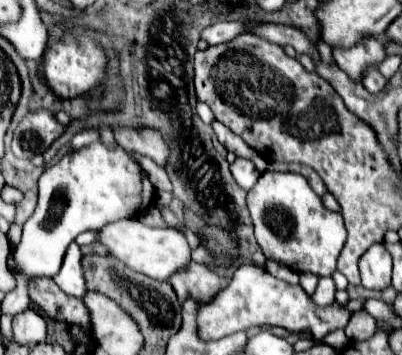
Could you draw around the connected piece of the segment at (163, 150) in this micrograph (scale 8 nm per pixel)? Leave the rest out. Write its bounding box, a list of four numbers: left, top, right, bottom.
[114,128,168,166]

